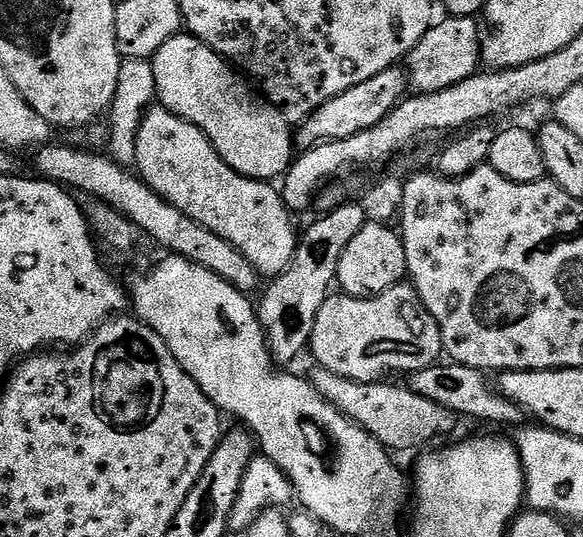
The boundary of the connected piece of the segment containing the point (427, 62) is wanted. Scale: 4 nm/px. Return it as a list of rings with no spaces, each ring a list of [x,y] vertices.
[[[451,16],[435,24],[414,41],[411,53],[405,56],[405,80],[416,93],[440,92],[465,78],[476,75],[481,68],[481,28],[472,17]]]

